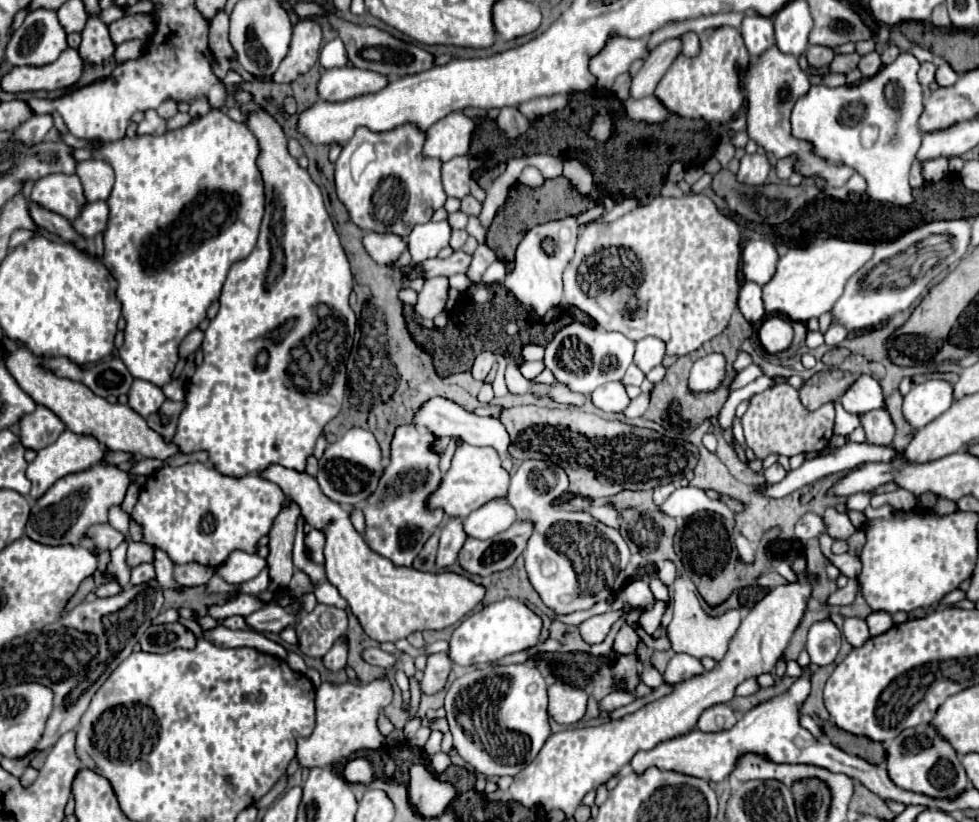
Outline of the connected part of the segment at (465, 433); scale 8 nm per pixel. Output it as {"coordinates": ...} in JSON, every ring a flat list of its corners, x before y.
{"coordinates":[[433,397,425,401,417,413,415,413,415,425,423,425,431,429,437,437,461,437,469,445,487,445,499,451,499,455,507,455,507,445,509,445,509,435,505,427,499,423,499,419,493,417,477,417,475,413,463,409,455,401,447,397]]}

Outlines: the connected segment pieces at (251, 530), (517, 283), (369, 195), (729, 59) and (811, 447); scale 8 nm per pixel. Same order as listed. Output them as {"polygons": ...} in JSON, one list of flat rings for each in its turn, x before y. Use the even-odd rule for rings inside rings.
{"polygons":[[[187,463,179,467,165,465,163,469,147,477,133,511,133,519,143,527,145,543,167,551,177,565,195,561,205,567,219,567,227,561,227,557,233,551,257,553,259,539,271,531,273,517,279,515,281,505,283,505,281,487,259,475,229,477,221,475,219,471,203,463]],[[565,217,561,221,549,221,537,225,525,233,515,253,515,267,505,277,503,285,517,297,523,307,529,307,537,317,543,317,549,307,563,303,563,281,561,273,575,251,577,241,577,217]],[[413,123,375,133,359,127,335,163,335,189,351,221,365,231,407,237,417,223,427,223,447,195,441,185,441,161,423,155,427,131]],[[735,27,707,29,701,33,701,53,695,59,685,55,677,57,669,71,655,87,655,97,665,105,667,111,685,119,703,121,725,121,727,115,735,115,737,107,743,105,743,91,739,89,737,65,747,65,749,53,743,45,741,33]],[[787,383,775,385,751,397,749,409,741,417,745,441,759,459,765,459,769,453,791,457,795,453,821,451,823,447,829,445,829,439,833,437,833,419,835,419,833,403,821,405,815,411,805,411,799,403,797,391]]]}

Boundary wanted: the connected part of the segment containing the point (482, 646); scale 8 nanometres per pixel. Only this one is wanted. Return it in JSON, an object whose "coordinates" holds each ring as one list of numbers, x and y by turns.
{"coordinates":[[503,599,499,603,487,605,483,611,467,617,451,635,449,659,457,667,471,667,475,663,491,663,503,659,505,655,527,649,539,641,541,619,527,609,519,599]]}

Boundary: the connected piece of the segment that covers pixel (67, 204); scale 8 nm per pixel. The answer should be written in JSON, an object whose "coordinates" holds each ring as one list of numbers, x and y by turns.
{"coordinates":[[77,173,73,175,47,175,33,185,31,201,41,207,63,215,73,221,81,215,87,199,83,195,83,183]]}

